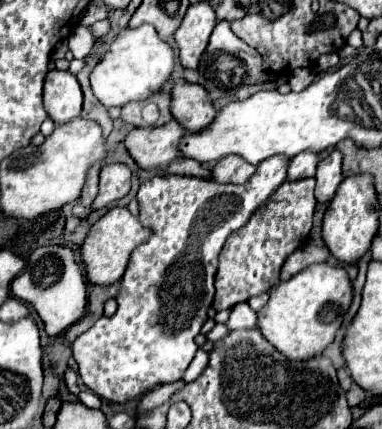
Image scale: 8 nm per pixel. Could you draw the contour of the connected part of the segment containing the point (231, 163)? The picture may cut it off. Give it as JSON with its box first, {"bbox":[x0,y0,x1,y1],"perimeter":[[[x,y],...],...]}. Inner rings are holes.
{"bbox":[211,155,257,185],"perimeter":[[[227,155],[215,165],[215,169],[211,173],[211,179],[219,181],[219,183],[235,183],[235,185],[241,183],[243,185],[245,181],[249,181],[249,177],[255,169],[257,167],[247,163],[243,157]]]}

